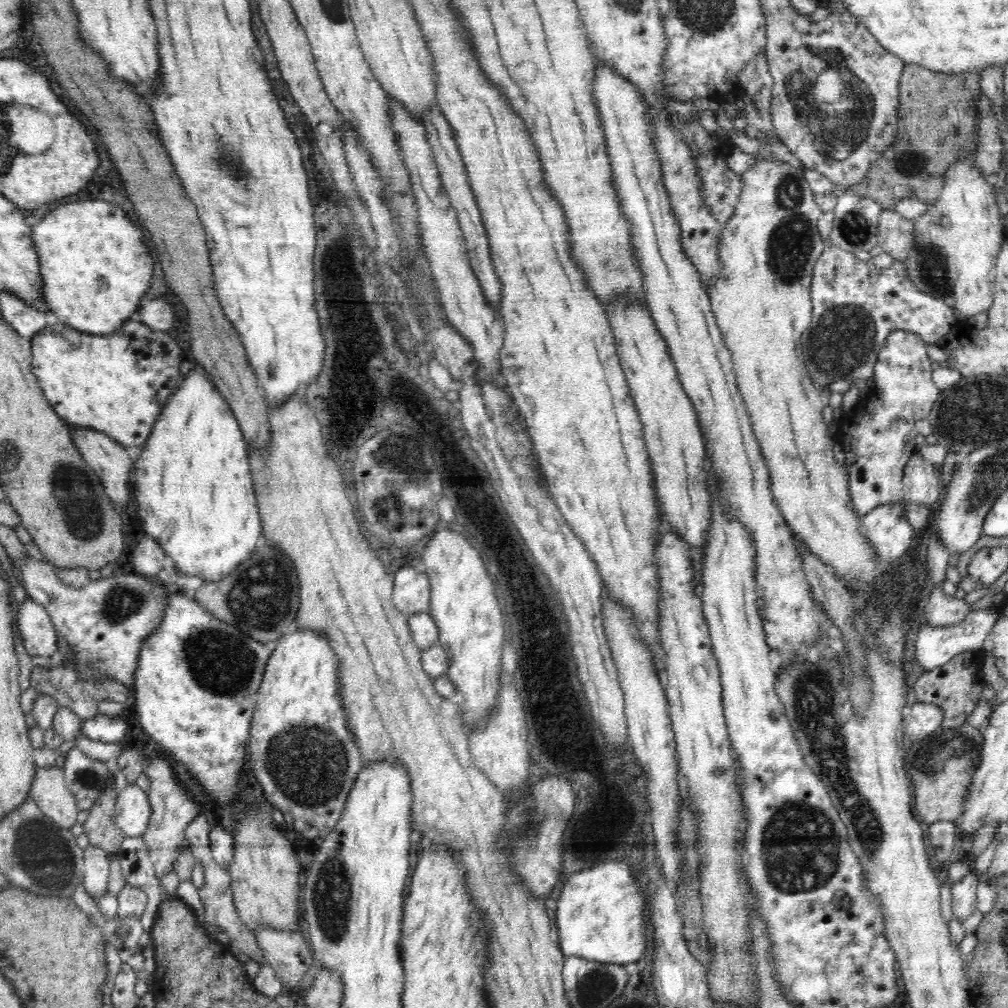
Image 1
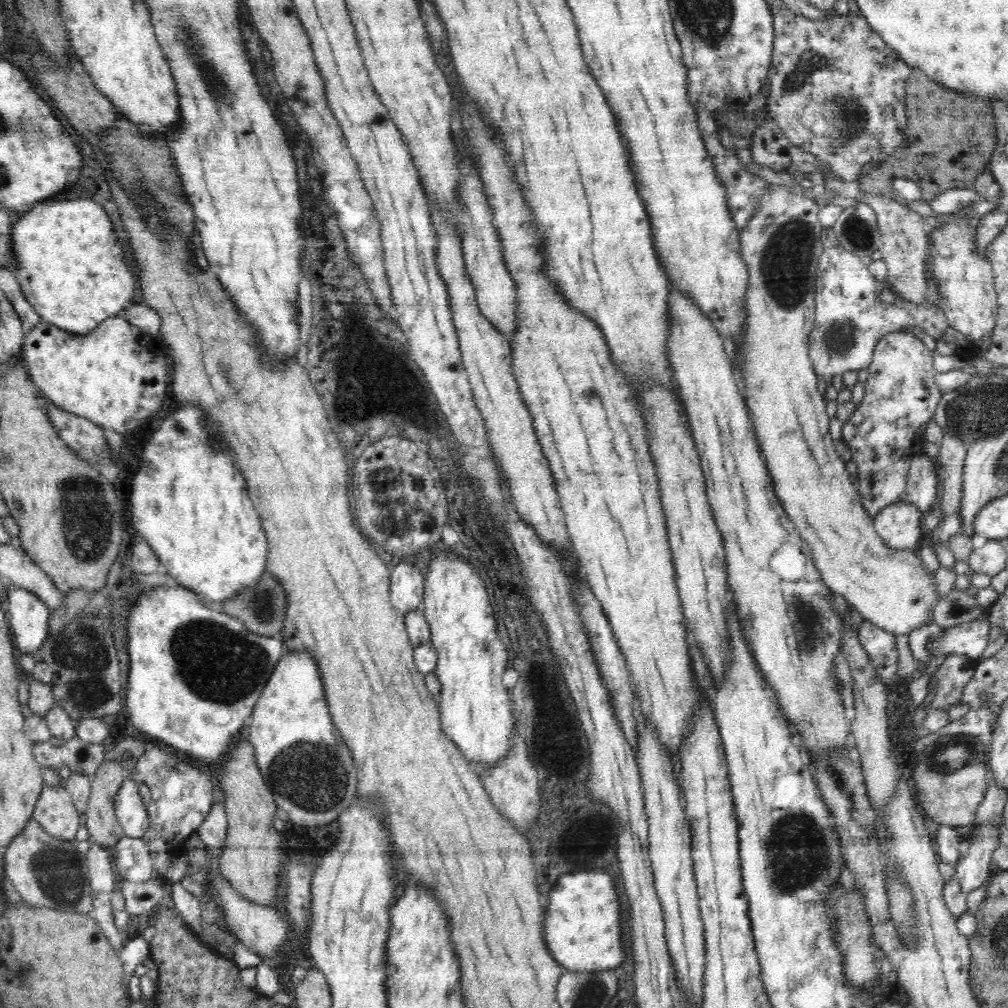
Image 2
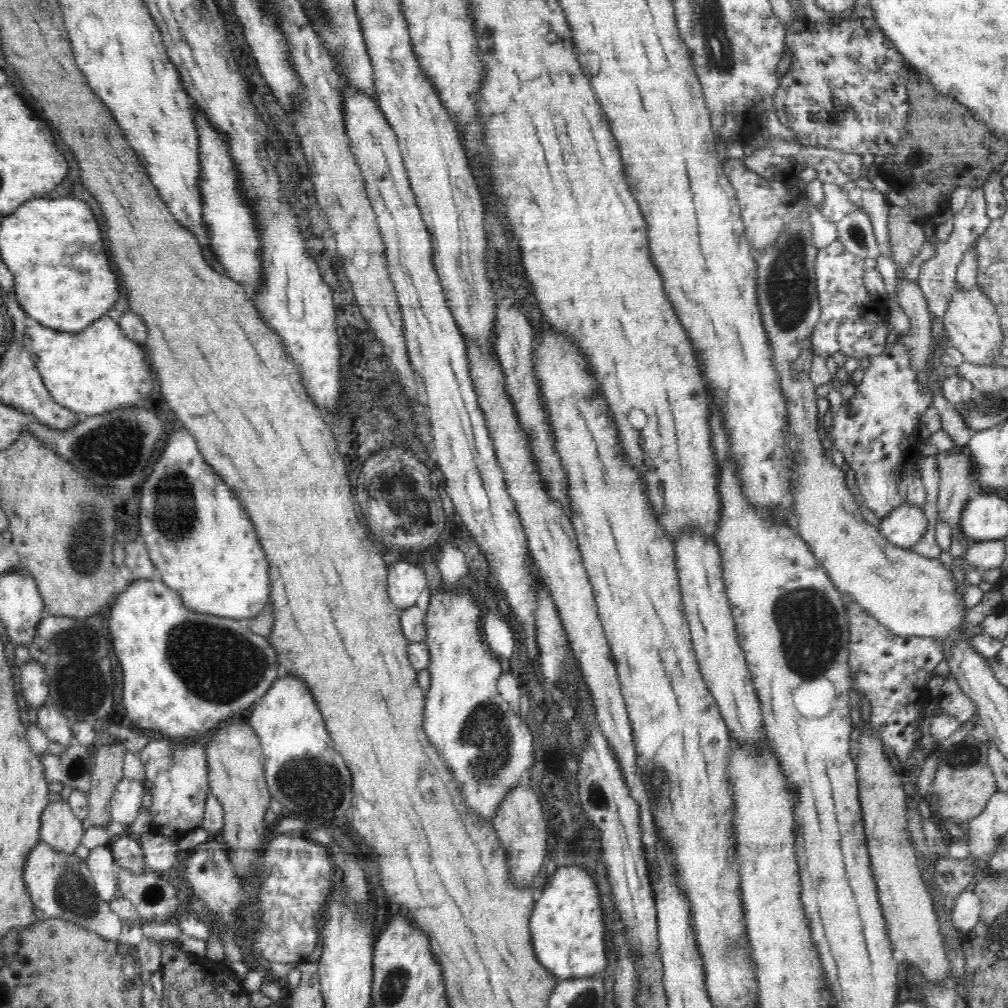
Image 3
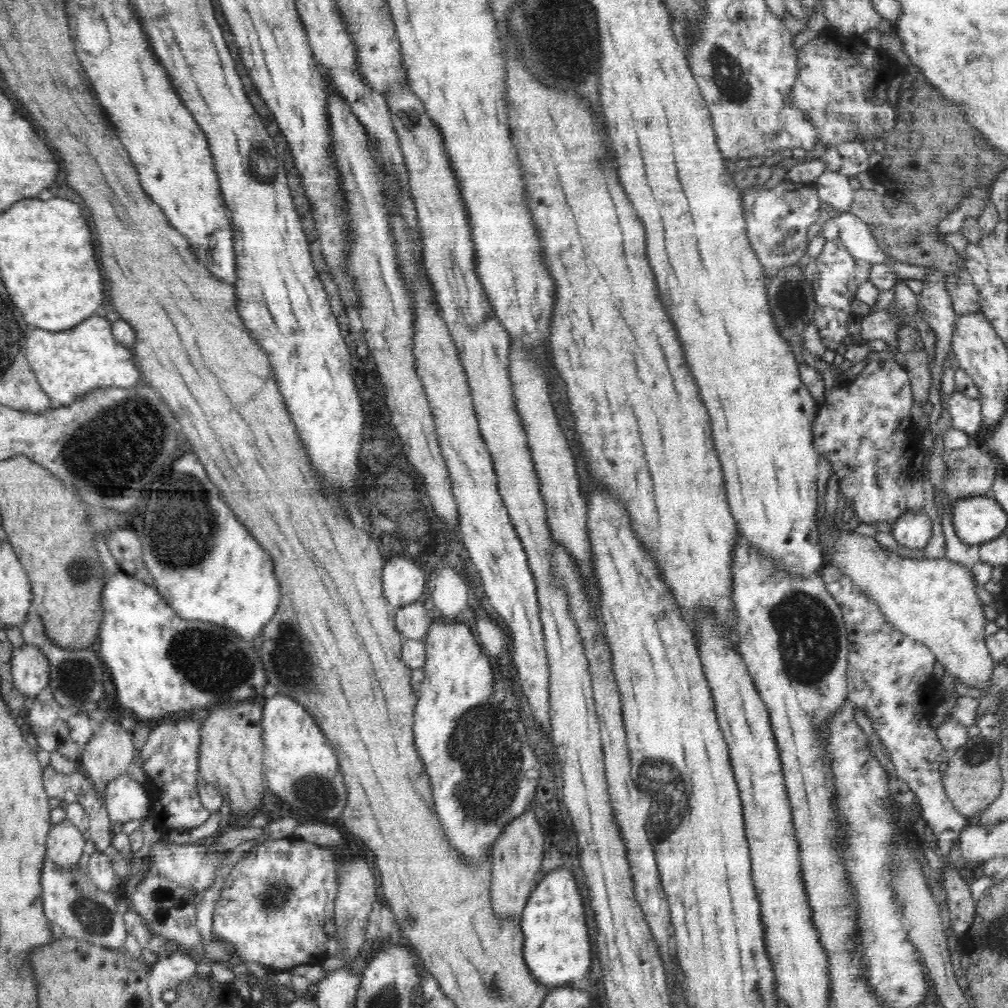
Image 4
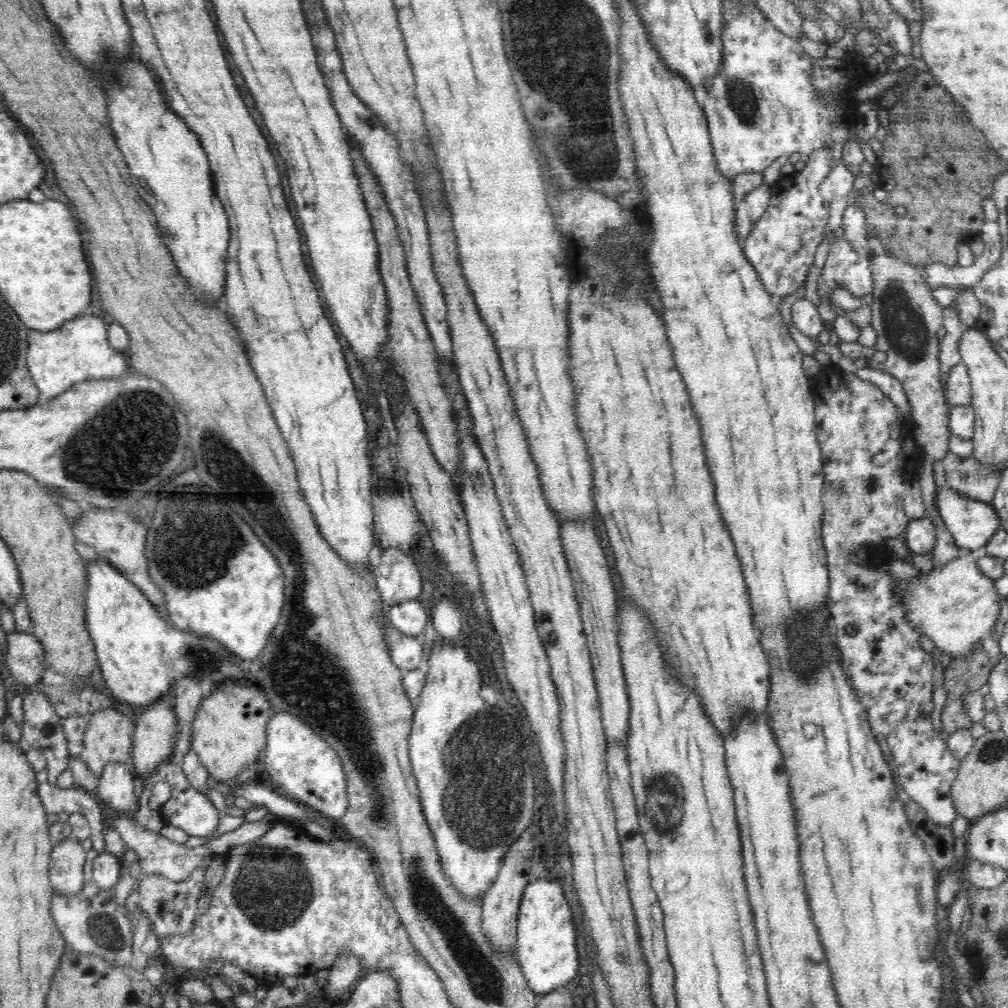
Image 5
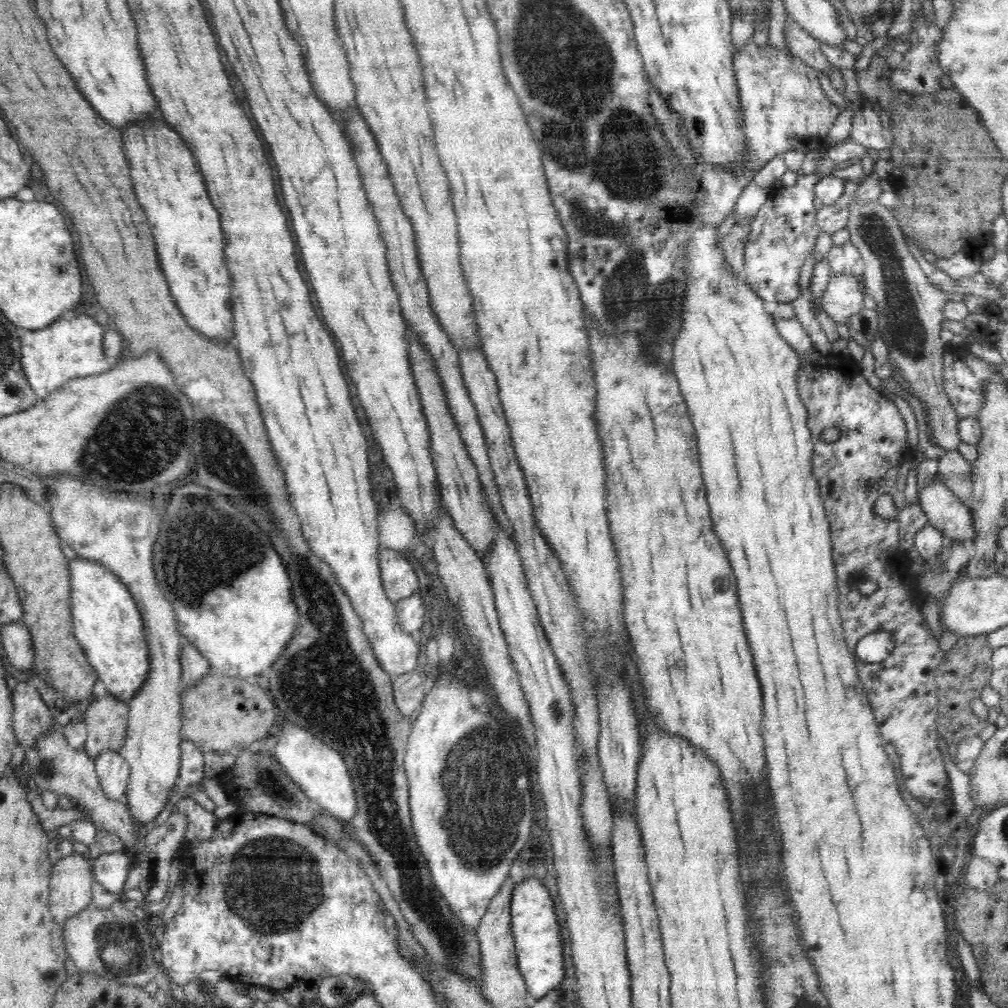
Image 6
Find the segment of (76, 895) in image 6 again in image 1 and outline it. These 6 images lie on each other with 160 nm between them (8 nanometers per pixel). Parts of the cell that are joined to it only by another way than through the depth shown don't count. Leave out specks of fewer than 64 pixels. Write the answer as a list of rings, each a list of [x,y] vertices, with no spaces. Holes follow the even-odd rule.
[[[56,765],[50,768],[36,768],[35,780],[30,786],[29,798],[39,804],[40,810],[52,822],[65,829],[76,824],[79,812],[76,799],[68,788],[63,769]]]

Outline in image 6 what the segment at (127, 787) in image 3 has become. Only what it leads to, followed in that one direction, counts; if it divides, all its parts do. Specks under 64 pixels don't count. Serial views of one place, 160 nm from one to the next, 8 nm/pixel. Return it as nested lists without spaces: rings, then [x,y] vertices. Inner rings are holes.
[[[104,751],[94,760],[95,773],[102,791],[109,799],[123,801],[128,790],[130,767],[118,751]]]

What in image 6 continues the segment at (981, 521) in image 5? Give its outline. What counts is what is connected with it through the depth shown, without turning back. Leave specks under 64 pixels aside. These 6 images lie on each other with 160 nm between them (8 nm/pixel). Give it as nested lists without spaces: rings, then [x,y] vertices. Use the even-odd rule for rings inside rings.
[[[932,484],[918,493],[928,525],[940,530],[946,541],[974,542],[972,511],[946,485]]]

